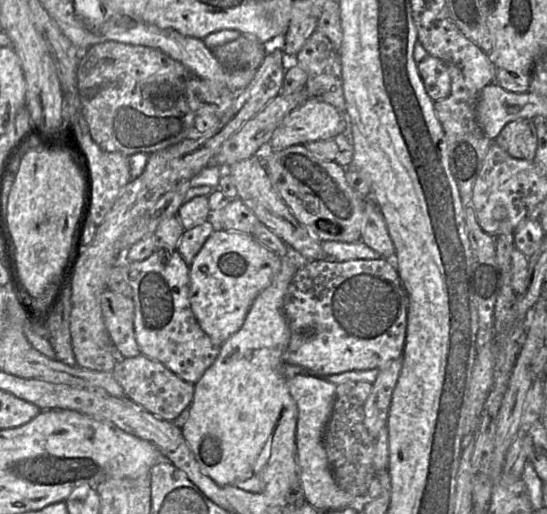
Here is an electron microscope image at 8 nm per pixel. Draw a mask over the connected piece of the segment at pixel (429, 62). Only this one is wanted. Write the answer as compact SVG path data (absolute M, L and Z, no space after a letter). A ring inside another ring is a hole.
M428 55L418 63L418 71L432 100L438 101L450 95L451 75L444 61Z

